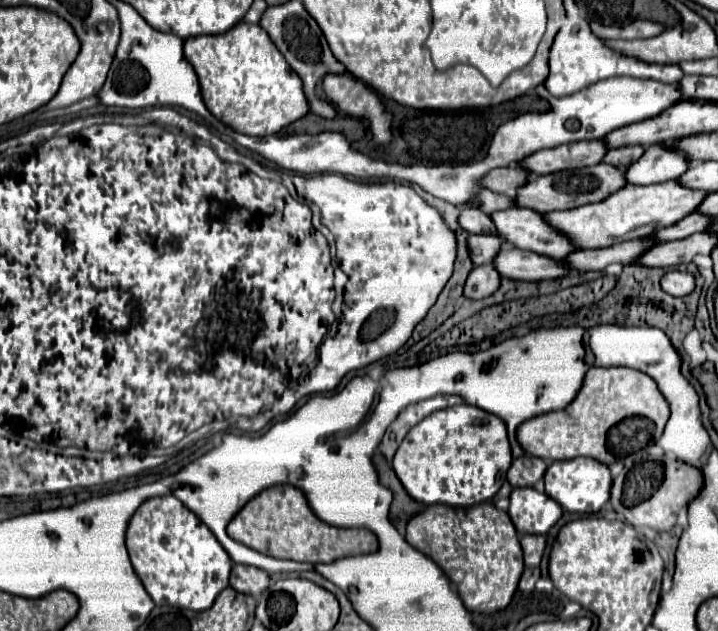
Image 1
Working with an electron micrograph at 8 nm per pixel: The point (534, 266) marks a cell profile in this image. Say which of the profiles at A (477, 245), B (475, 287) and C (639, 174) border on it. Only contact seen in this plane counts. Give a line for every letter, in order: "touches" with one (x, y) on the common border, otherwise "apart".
A: touches (497, 253)
B: touches (496, 270)
C: apart

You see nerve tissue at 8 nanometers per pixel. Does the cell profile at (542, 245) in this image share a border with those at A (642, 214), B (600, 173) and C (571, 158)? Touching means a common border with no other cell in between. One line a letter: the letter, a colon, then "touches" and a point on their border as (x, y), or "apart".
A: touches (558, 231)
B: touches (529, 208)
C: apart

